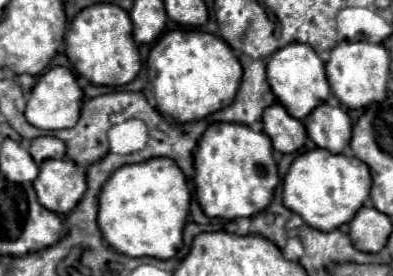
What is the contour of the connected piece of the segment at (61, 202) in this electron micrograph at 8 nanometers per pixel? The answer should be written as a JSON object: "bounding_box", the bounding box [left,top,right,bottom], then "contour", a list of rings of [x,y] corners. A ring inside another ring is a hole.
{"bounding_box":[33,159,85,213],"contour":[[[51,159],[41,165],[39,177],[33,181],[39,203],[53,213],[71,213],[85,195],[85,169],[71,159]]]}

